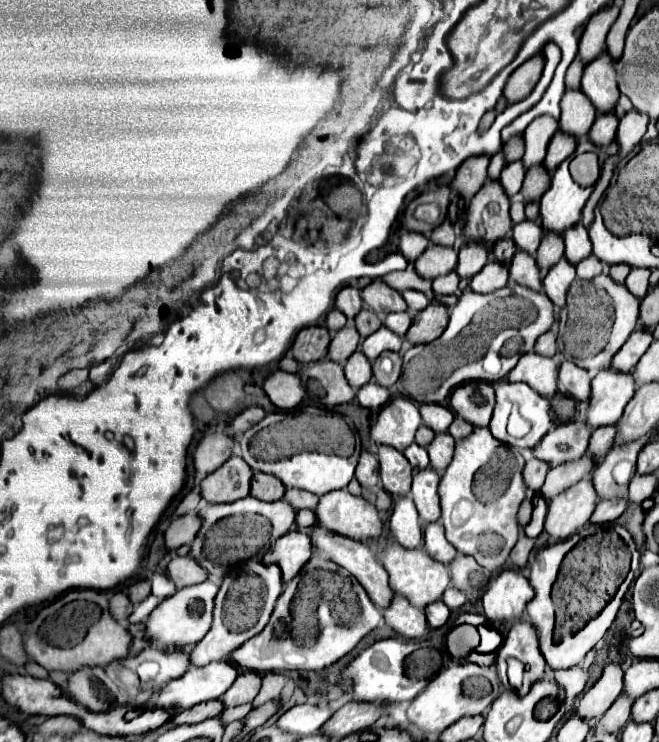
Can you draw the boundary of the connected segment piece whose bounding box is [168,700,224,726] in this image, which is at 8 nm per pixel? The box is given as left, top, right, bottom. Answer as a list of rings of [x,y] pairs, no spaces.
[[[210,700],[204,704],[198,704],[196,708],[188,708],[184,712],[178,712],[168,724],[170,726],[180,726],[180,724],[198,724],[204,722],[208,718],[214,718],[222,712],[222,700]]]

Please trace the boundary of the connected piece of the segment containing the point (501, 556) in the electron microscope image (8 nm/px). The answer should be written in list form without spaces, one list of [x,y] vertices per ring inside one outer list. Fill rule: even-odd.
[[[476,428],[472,436],[456,444],[454,460],[440,482],[440,522],[446,528],[446,538],[458,552],[470,554],[490,572],[502,570],[518,540],[516,512],[526,496],[526,486],[520,478],[512,480],[512,452],[518,450],[496,440],[488,428]],[[508,480],[512,482],[508,484]],[[496,496],[500,498],[496,500]],[[488,500],[494,502],[488,504]]]

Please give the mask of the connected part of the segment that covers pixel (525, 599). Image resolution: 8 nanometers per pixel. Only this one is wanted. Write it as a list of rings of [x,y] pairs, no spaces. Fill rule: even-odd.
[[[504,570],[498,578],[492,580],[492,584],[488,586],[482,602],[484,602],[484,614],[488,622],[510,622],[512,618],[522,618],[524,608],[528,606],[528,602],[534,598],[534,590],[528,582],[528,578],[524,578],[520,572],[516,570]]]

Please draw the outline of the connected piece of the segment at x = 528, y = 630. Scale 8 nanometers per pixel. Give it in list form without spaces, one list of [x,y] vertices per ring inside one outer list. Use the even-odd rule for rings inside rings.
[[[516,622],[510,628],[510,632],[506,634],[502,646],[496,650],[496,668],[498,668],[498,676],[500,676],[500,682],[504,684],[504,688],[508,688],[506,658],[516,658],[516,656],[518,656],[518,660],[528,666],[528,678],[524,680],[522,688],[516,690],[518,696],[526,696],[530,686],[538,680],[542,680],[544,670],[546,670],[546,662],[538,648],[536,632],[530,622]]]

